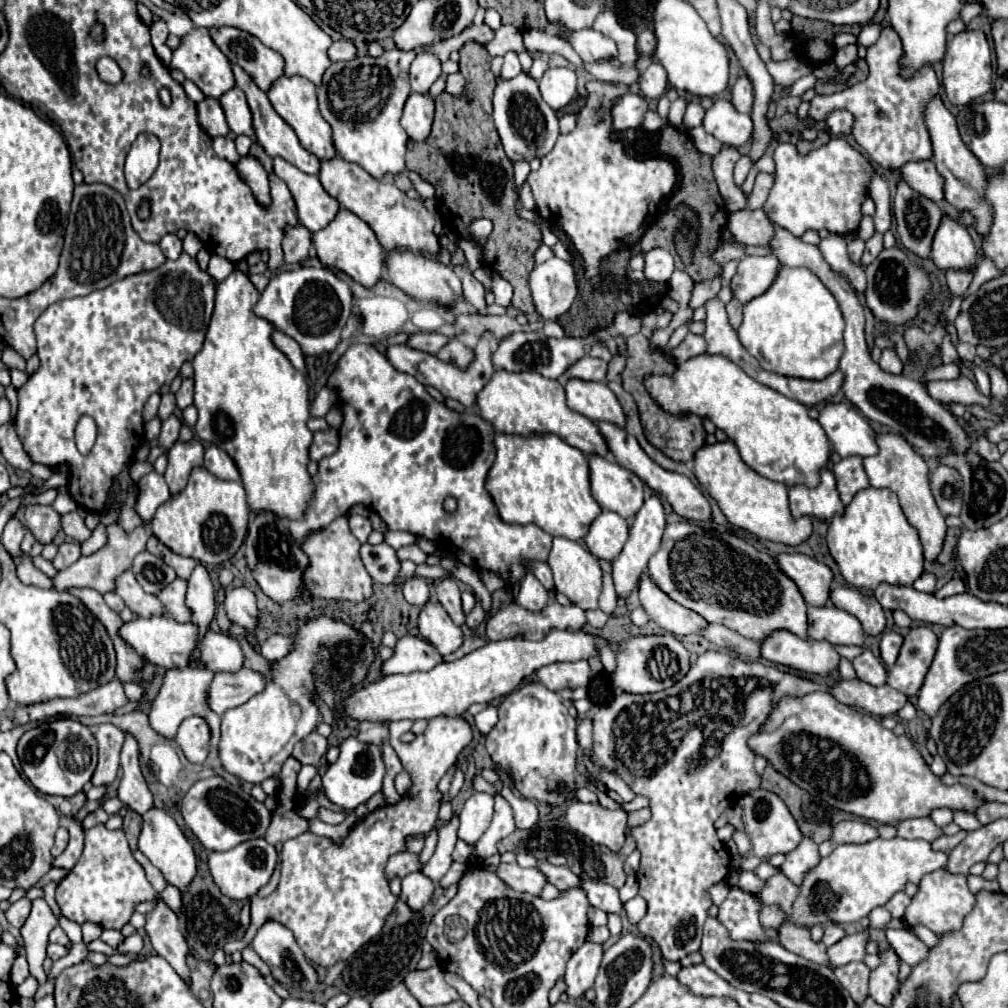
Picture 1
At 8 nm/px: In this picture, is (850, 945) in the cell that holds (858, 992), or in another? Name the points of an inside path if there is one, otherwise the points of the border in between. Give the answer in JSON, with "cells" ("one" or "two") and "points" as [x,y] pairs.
{"cells":"two","points":[[832,967],[841,967],[849,964],[849,962],[863,961]]}

